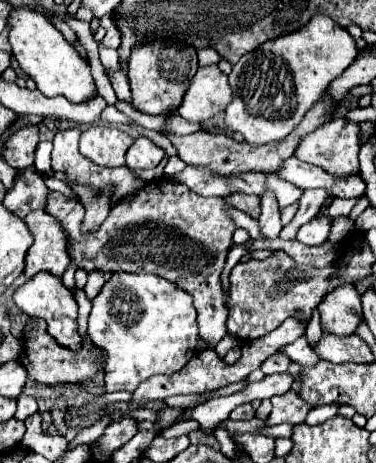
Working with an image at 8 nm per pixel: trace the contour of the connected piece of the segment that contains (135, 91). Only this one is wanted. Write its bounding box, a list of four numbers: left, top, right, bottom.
[126,43,198,115]

